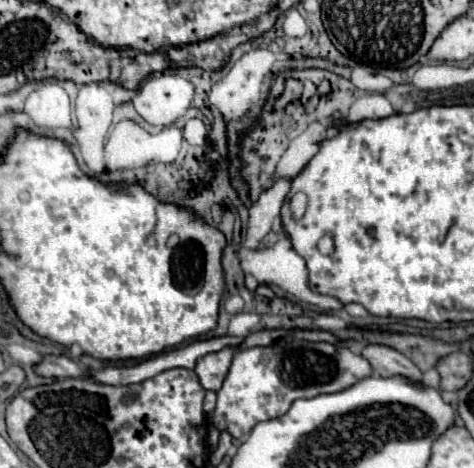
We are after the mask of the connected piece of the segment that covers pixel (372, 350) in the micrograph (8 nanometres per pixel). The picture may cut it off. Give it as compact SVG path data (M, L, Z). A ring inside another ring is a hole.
M367 344L361 352L363 358L369 360L373 372L379 376L405 376L411 380L421 380L419 368L401 352L383 344Z

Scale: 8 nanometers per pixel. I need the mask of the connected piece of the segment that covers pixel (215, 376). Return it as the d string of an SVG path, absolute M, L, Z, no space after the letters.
M223 348L219 352L207 354L207 356L197 360L195 372L197 372L201 386L205 390L217 392L221 388L221 382L229 370L229 364L231 364L231 358L235 352L237 352L237 348Z

